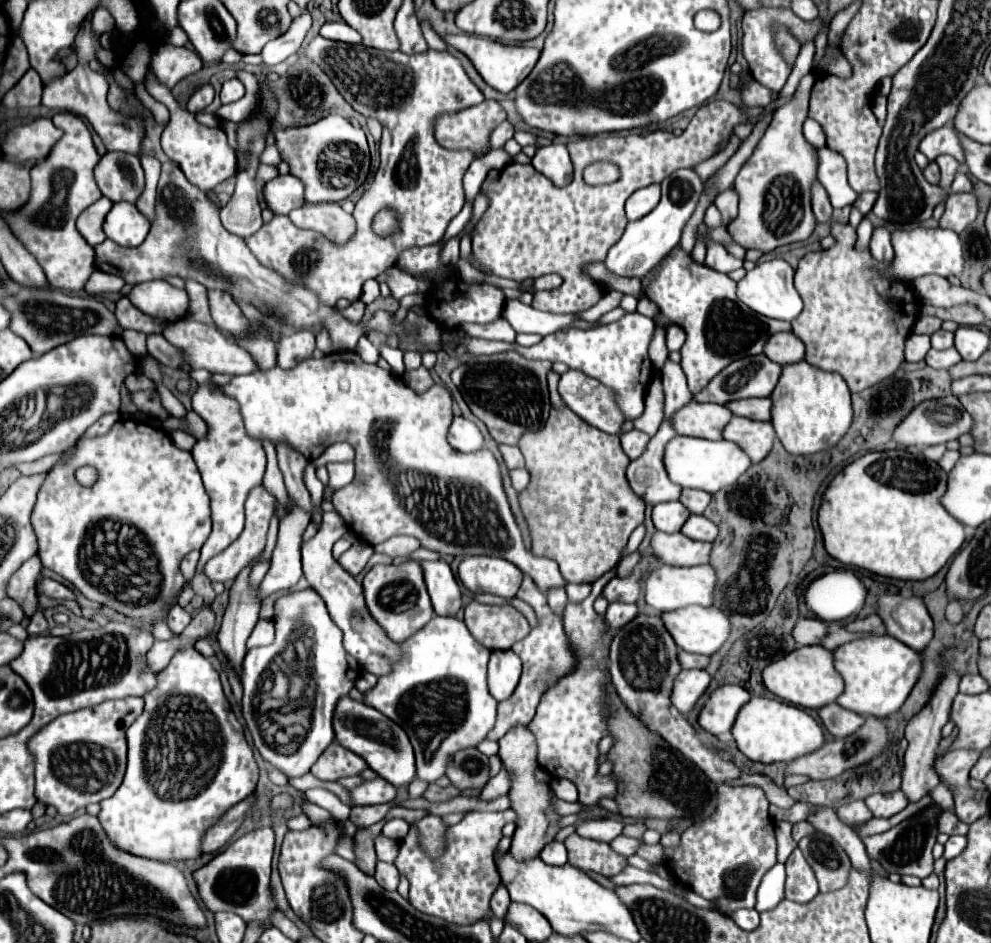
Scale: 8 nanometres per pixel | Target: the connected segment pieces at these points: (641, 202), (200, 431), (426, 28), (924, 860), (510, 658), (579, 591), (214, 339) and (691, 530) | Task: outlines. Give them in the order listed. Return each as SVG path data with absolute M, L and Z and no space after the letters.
M658 183L634 191L626 201L626 217L628 217L628 221L636 221L636 219L642 219L644 215L648 215L658 205L660 198L661 185Z
M194 411L188 413L188 417L186 417L186 425L188 425L190 433L192 433L196 439L202 439L202 437L208 435L208 425L206 425L206 421L204 421L200 415L196 415Z
M426 21L420 23L420 25L422 25L422 33L424 33L424 39L426 39L428 47L432 47L432 49L446 49L446 43L440 39L440 35Z
M932 803L926 809L912 815L910 819L898 823L890 831L880 833L876 837L868 837L868 841L864 841L868 855L876 857L876 861L880 861L880 865L884 869L888 869L890 873L916 875L920 879L928 877L932 873L932 865L934 865L932 847L936 845L936 837L938 837L938 817L940 817L940 813L942 813L942 807L938 803Z
M492 651L488 663L488 687L490 695L496 701L506 701L512 697L522 673L522 661L516 653L508 651Z
M566 585L566 593L570 601L582 601L590 593L590 585Z
M180 319L172 325L168 325L164 329L164 337L176 345L178 349L184 351L186 355L186 363L192 369L208 369L210 373L226 373L226 375L242 375L242 373L254 373L258 369L254 357L242 349L240 345L236 345L234 341L228 341L214 325L206 325L194 319Z
M690 515L682 527L682 533L696 541L714 541L718 537L718 525L704 515Z

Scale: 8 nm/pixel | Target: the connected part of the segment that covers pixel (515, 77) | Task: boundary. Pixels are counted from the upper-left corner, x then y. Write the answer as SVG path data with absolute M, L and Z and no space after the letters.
M462 33L462 35L444 35L444 41L456 49L460 49L464 55L470 57L470 61L474 63L474 67L478 69L478 73L482 75L482 79L498 89L500 93L510 93L512 89L516 89L516 85L520 85L528 75L530 71L534 69L538 57L540 57L540 51L538 49L532 49L532 47L508 47L508 45L500 45L500 43L494 43L490 39L482 39L482 37L476 37L476 35L468 35L468 33Z

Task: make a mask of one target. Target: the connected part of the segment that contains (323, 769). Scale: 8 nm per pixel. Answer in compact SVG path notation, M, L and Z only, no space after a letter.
M332 743L322 757L314 763L312 767L312 775L318 777L320 781L336 781L340 777L348 777L348 775L358 775L362 769L366 769L368 765L364 765L364 759L358 757L356 753L344 749L340 743Z

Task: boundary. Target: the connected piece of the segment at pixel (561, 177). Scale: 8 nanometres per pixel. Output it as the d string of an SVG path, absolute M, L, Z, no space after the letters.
M552 143L552 145L540 147L532 157L532 165L558 187L564 187L572 181L574 169L564 143Z

